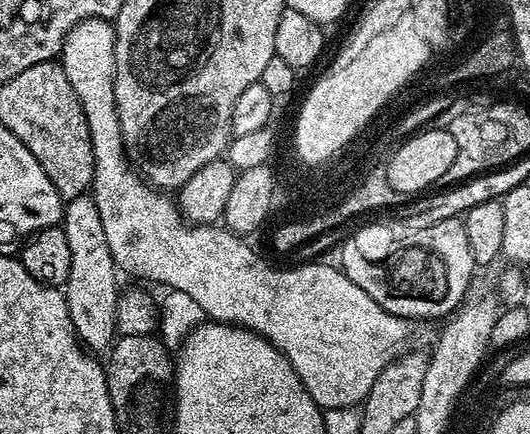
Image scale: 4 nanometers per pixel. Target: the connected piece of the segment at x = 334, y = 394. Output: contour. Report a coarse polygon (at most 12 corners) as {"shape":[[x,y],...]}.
{"shape":[[116,31],[68,32],[90,196],[121,274],[267,339],[321,410],[407,346],[335,264],[271,269],[124,156]]}

